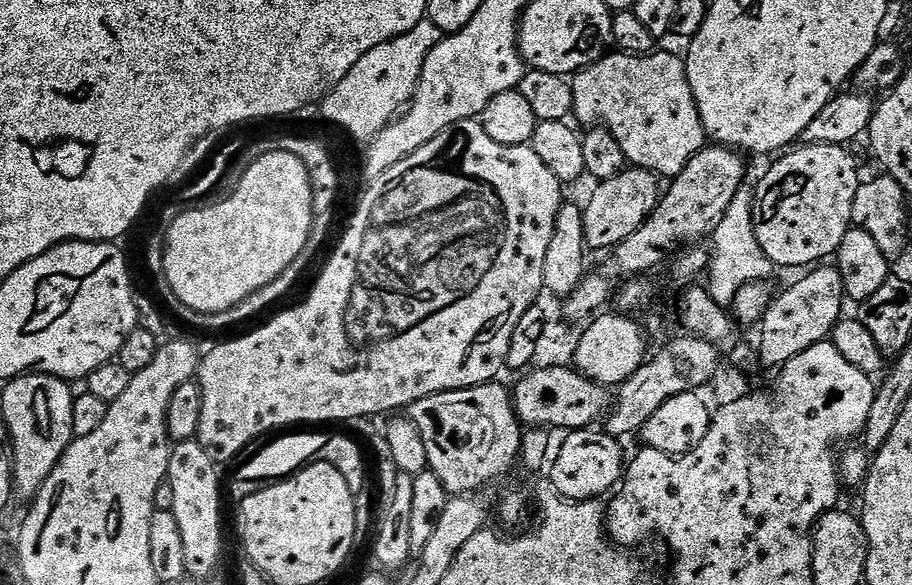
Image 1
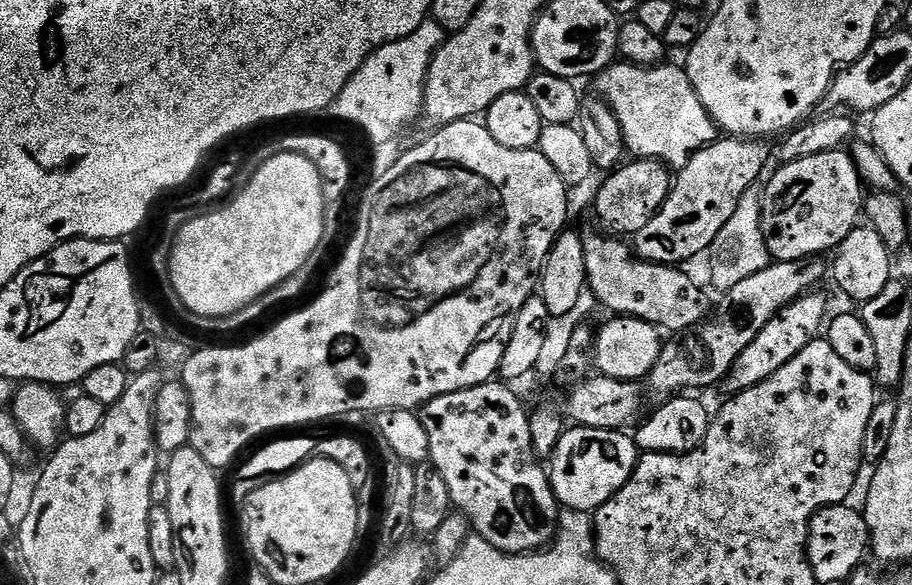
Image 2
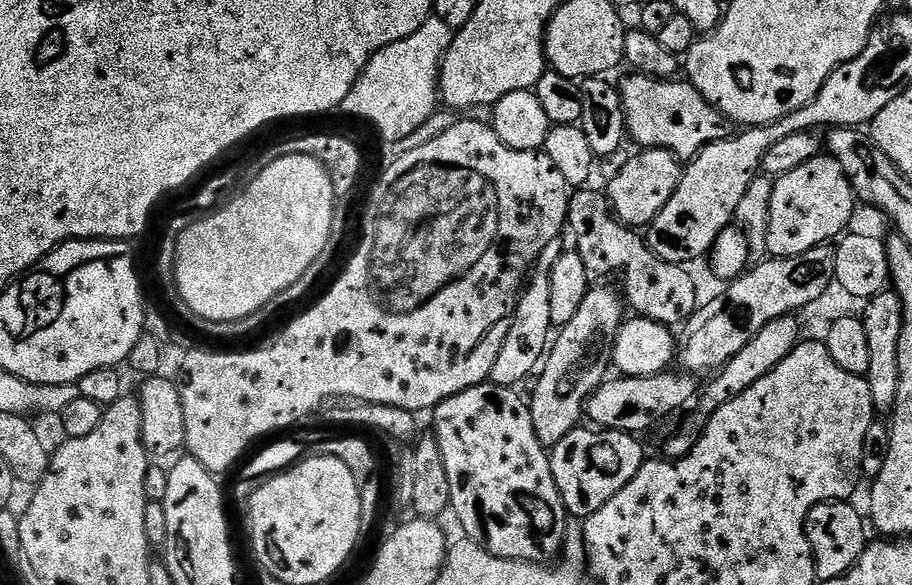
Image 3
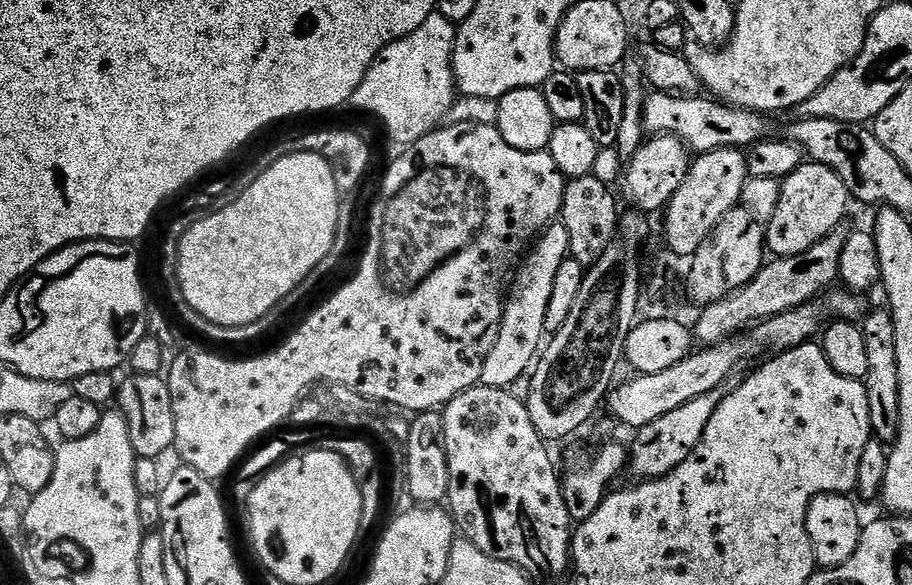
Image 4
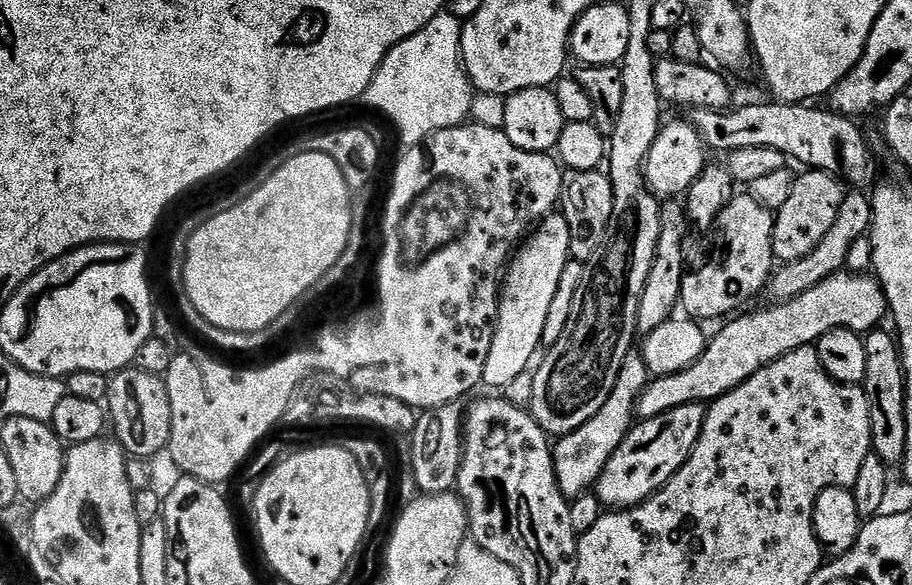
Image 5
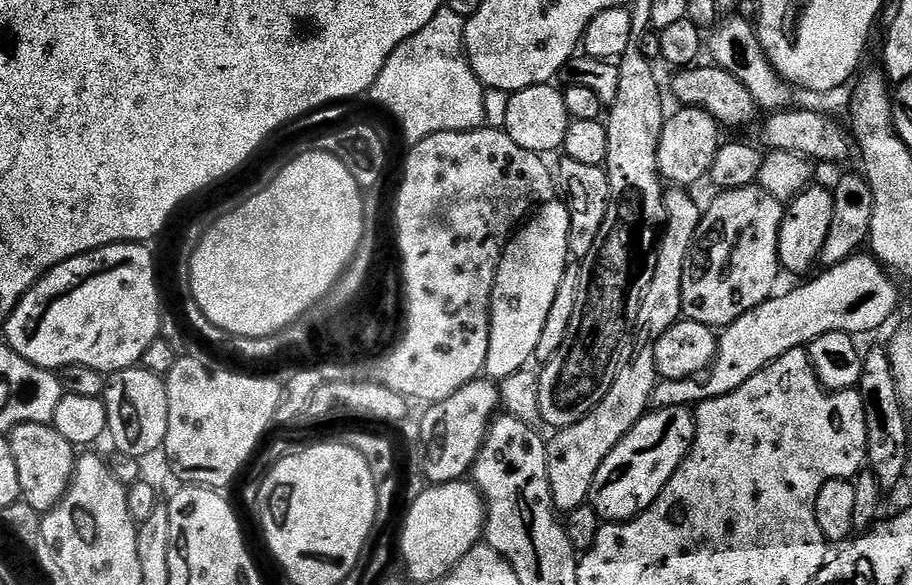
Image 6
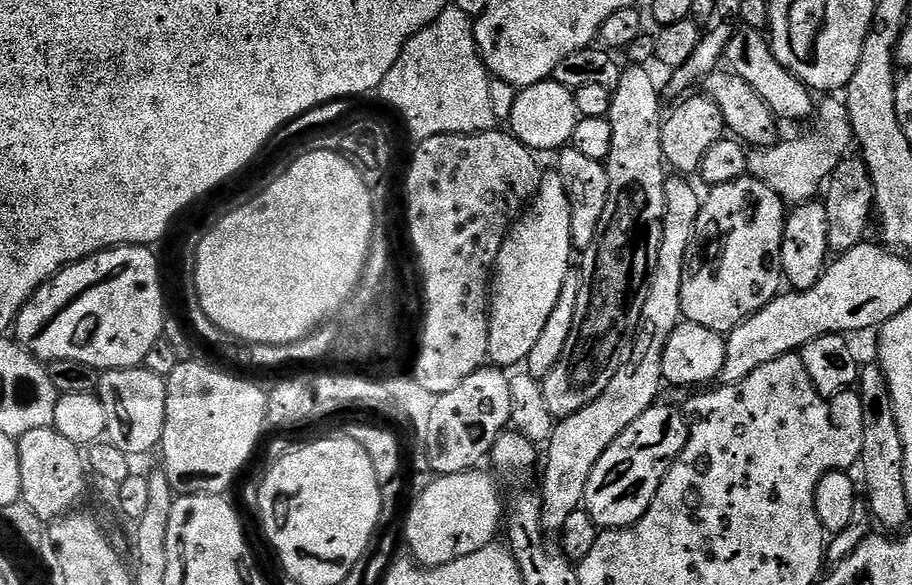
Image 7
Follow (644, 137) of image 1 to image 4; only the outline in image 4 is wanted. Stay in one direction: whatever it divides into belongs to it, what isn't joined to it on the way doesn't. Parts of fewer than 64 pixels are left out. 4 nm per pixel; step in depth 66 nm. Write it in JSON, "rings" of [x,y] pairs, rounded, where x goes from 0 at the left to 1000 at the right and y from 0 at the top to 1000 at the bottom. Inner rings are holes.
{"rings":[[[716,156],[706,174],[706,215],[712,227],[741,232],[760,262],[769,263],[793,253],[819,256],[843,231],[846,212],[836,191],[804,185],[784,168],[771,171],[768,161],[738,161]]]}

